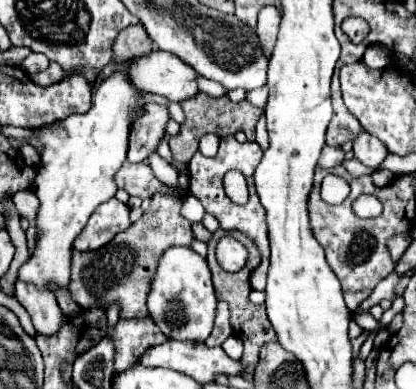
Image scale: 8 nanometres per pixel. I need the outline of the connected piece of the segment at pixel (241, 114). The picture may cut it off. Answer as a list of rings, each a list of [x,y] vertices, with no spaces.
[[[199,92],[191,100],[181,102],[181,108],[183,108],[187,120],[181,126],[181,132],[177,136],[169,138],[169,146],[171,146],[173,160],[175,160],[173,166],[179,172],[187,170],[187,164],[189,164],[191,156],[197,152],[201,136],[205,136],[205,134],[217,134],[217,130],[219,130],[219,136],[233,136],[239,130],[243,130],[249,140],[255,140],[255,124],[259,120],[259,116],[263,114],[263,108],[255,108],[253,104],[247,104],[247,100],[233,104],[229,98],[213,98],[213,96],[203,94],[203,92]]]

